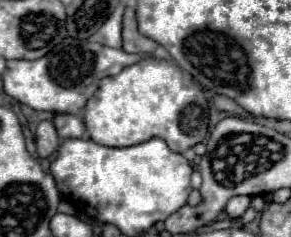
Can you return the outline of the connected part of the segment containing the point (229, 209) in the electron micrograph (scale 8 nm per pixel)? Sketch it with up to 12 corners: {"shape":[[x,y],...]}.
{"shape":[[231,197],[225,213],[239,219],[251,205],[251,197]]}

